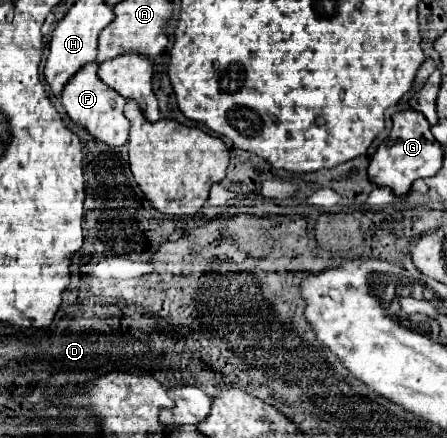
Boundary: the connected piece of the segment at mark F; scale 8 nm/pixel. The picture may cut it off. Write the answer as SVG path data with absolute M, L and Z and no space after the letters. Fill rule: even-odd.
M90 62L88 66L82 66L78 74L74 74L66 82L60 100L62 100L66 114L74 122L84 126L96 140L102 140L110 146L122 146L128 140L128 130L130 130L130 122L122 112L126 100L110 86L104 86L104 82L98 78L98 66L100 62Z

